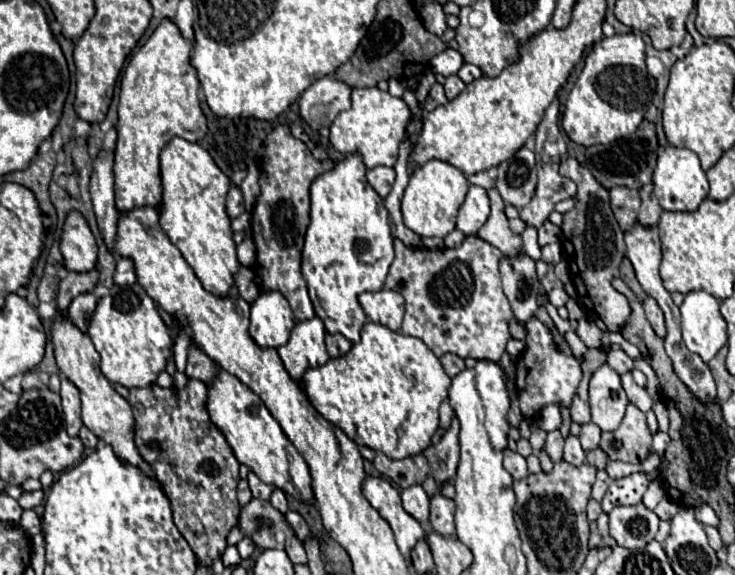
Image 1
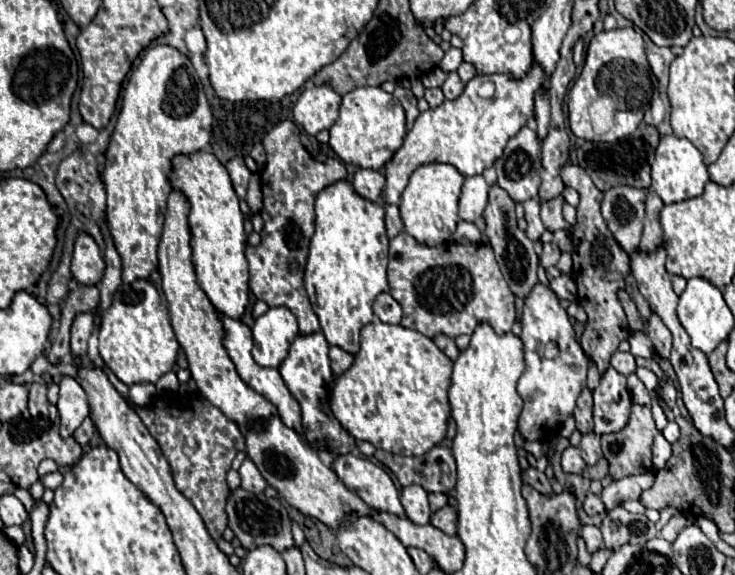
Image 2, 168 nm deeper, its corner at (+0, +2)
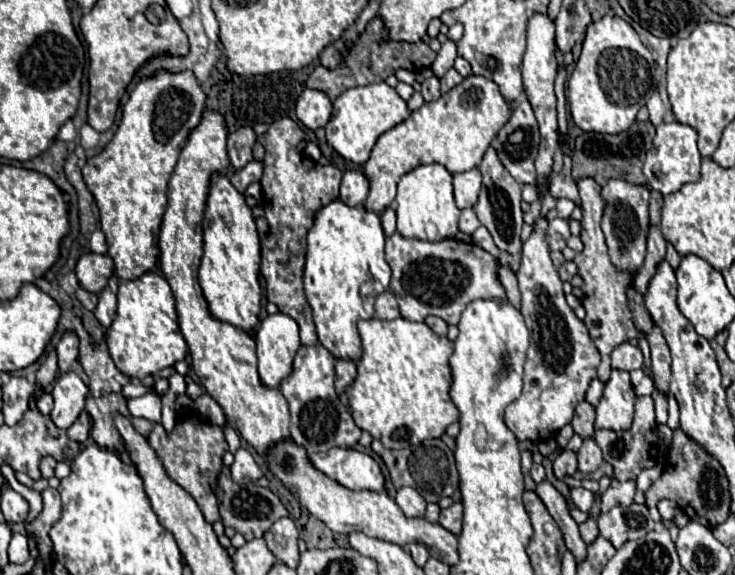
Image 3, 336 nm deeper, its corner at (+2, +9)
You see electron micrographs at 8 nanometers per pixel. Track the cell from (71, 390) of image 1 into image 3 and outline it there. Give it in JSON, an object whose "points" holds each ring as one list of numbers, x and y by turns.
{"points":[[68,370,56,378,56,384,52,386,52,396,54,396,54,408,50,412,50,418,58,428,66,430,84,410,88,386,80,380,78,374]]}

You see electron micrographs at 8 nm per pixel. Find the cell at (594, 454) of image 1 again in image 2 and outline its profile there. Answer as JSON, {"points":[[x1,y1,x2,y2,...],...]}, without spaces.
{"points":[[602,457,594,467,585,467,582,476,590,479,596,479,596,481,602,481,604,477,608,475,608,461]]}

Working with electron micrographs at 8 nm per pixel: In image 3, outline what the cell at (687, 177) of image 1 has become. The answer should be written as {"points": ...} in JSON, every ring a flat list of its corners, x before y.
{"points":[[670,122,670,124,660,124,656,128,654,144,650,151,646,153,644,160,644,176,648,180,648,186,652,190,662,192,664,196,678,192,684,184,696,182,700,178,700,152,696,146,696,132,694,128,680,124,680,122]]}

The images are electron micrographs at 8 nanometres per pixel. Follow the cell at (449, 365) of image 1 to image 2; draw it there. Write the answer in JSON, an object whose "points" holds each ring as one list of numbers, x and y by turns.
{"points":[[436,335,434,337,434,343,454,361,458,355,460,355,460,349,456,347,456,343,454,343,454,339,450,339,448,335]]}

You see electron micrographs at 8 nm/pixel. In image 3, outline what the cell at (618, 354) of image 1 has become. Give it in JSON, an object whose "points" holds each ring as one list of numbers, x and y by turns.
{"points":[[628,342,614,348,614,352,612,352,612,368,628,370,628,372,636,370,636,368,642,368,642,352,640,352,640,348,632,346]]}

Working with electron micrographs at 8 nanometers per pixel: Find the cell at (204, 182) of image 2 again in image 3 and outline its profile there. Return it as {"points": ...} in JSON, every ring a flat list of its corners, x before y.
{"points":[[214,172,204,210,204,254,198,270,198,280,214,318,234,324,250,332,258,324,262,288,258,282,260,240,252,210,244,196,230,184,228,176]]}

